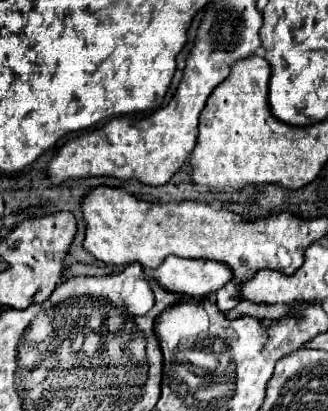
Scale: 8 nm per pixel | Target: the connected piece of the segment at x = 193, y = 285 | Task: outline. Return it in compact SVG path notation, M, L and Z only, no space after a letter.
M166 257L154 271L154 277L168 291L190 297L206 297L232 281L232 269L218 261Z

